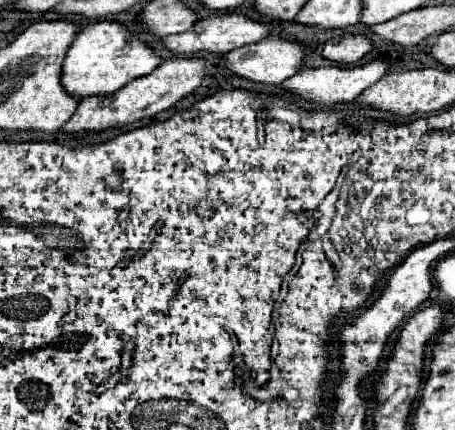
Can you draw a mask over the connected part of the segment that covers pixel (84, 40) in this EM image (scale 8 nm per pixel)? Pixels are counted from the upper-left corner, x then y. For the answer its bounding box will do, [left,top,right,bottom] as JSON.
[61,21,161,99]

